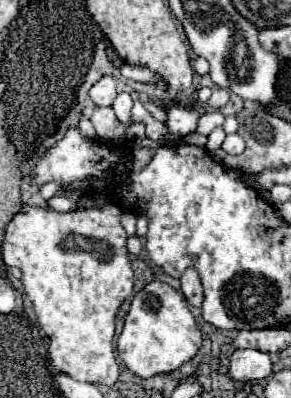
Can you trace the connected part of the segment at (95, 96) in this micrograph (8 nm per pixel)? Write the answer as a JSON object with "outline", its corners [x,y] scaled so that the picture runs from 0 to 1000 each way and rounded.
{"outline":[[[351,193],[316,224],[309,224],[309,249],[337,269],[378,269],[405,239],[399,224],[399,198],[392,193]]]}

